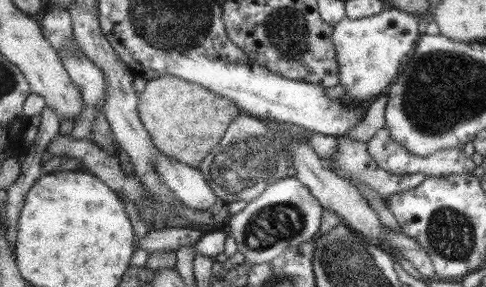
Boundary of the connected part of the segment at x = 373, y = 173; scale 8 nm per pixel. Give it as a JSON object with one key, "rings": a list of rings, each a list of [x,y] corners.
{"rings":[[[340,136],[337,139],[336,151],[332,155],[328,168],[351,183],[363,183],[366,187],[369,187],[375,194],[383,201],[388,199],[395,193],[401,191],[407,191],[407,189],[416,188],[420,185],[425,178],[420,173],[408,173],[404,175],[392,175],[392,173],[386,173],[384,169],[380,169],[379,165],[376,165],[375,159],[371,156],[367,149],[367,142],[356,141],[348,136]]]}

